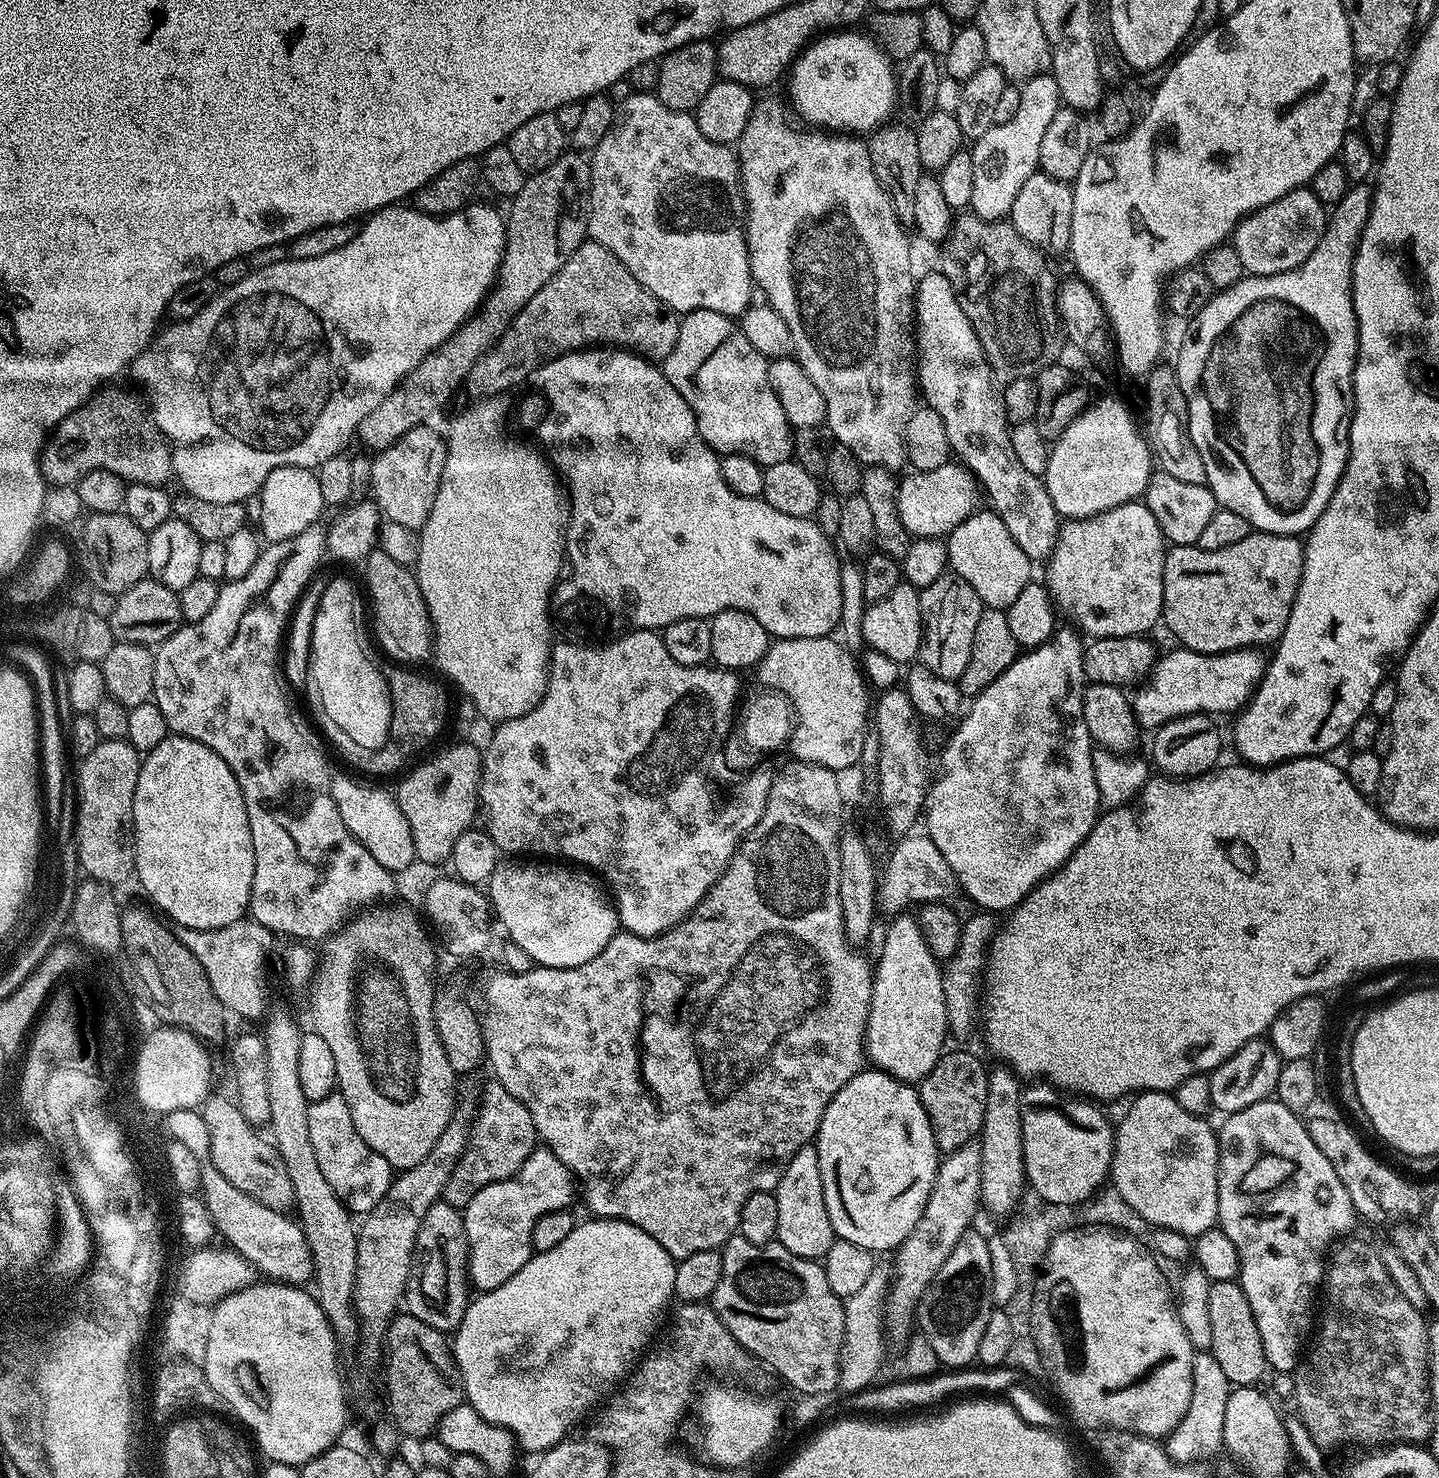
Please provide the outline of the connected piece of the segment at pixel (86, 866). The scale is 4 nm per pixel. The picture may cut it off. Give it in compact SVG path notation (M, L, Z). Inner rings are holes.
M127 739L101 740L92 753L79 761L80 773L74 776L74 853L85 877L100 880L109 886L117 886L136 870L136 835L132 811L141 759L141 753Z

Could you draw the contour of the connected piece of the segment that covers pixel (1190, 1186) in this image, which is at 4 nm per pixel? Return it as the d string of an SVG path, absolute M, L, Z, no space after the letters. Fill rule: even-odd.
M1141 1092L1131 1101L1132 1105L1128 1108L1128 1113L1121 1118L1120 1124L1115 1125L1114 1135L1116 1145L1112 1151L1112 1171L1110 1173L1110 1184L1118 1190L1118 1194L1122 1194L1122 1198L1126 1198L1126 1202L1130 1202L1130 1206L1134 1206L1134 1210L1138 1210L1138 1214L1142 1214L1142 1218L1146 1218L1146 1222L1152 1225L1153 1229L1169 1228L1177 1231L1189 1238L1200 1236L1206 1230L1217 1227L1218 1221L1218 1154L1220 1153L1220 1142L1218 1132L1215 1127L1211 1128L1205 1117L1190 1114L1190 1110L1182 1110L1182 1106L1178 1106L1175 1095L1167 1092Z

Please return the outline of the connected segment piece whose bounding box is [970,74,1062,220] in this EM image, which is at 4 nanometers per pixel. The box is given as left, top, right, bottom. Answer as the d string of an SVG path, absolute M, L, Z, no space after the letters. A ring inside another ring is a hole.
M1051 74L1035 76L1023 81L1014 118L993 124L982 138L974 141L970 148L974 158L974 194L970 208L977 216L984 220L1002 220L1011 213L1018 190L1022 190L1026 178L1040 167L1042 137L1060 107L1062 101L1056 79Z

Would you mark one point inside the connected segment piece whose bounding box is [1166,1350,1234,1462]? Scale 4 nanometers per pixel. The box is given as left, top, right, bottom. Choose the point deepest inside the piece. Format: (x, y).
(1199, 1435)

